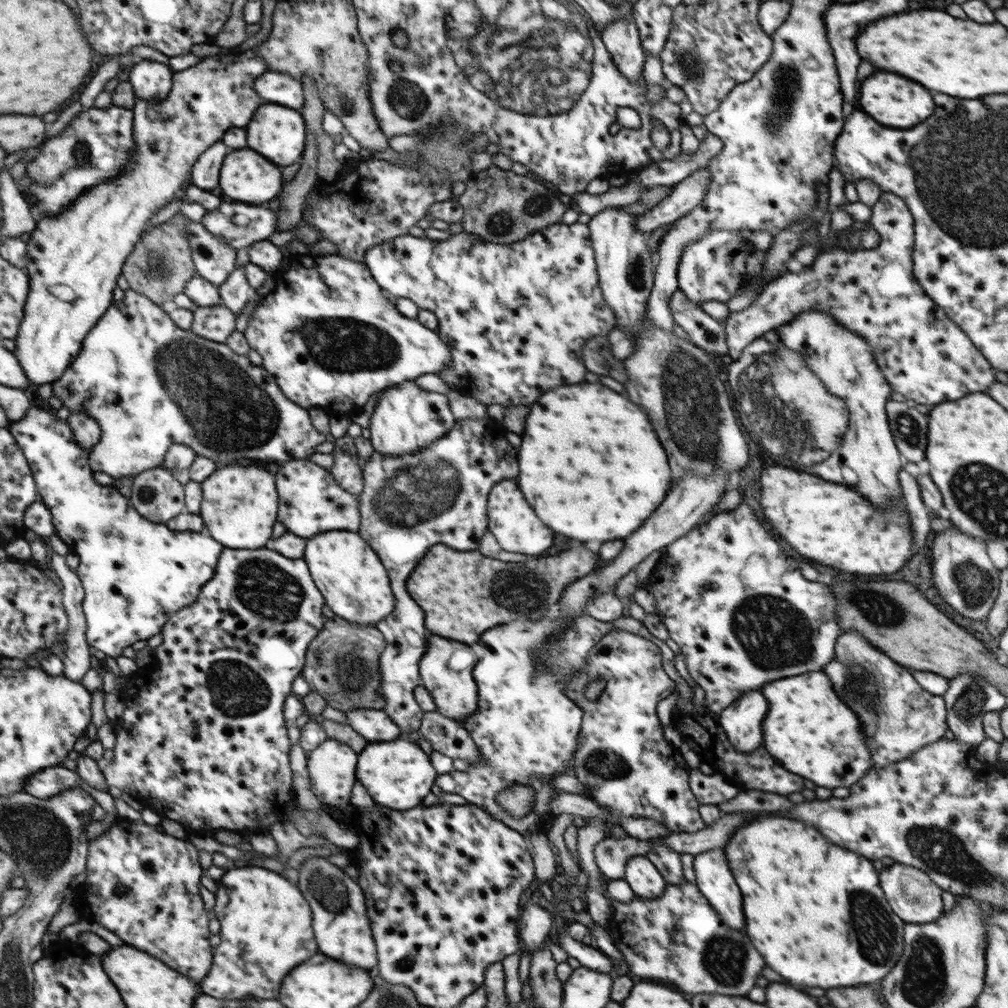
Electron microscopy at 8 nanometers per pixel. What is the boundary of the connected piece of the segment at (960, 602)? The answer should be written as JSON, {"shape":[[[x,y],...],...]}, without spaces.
{"shape":[[[956,526],[932,535],[927,546],[932,554],[932,580],[939,594],[952,608],[972,620],[984,620],[998,595],[1000,572],[987,553],[987,542],[982,538],[972,538]]]}

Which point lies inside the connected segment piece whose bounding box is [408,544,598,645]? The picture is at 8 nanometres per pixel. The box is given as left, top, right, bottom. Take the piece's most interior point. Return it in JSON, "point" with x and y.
{"point":[462,598]}

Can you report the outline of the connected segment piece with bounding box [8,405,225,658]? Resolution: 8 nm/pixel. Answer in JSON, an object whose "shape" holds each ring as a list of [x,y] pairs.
{"shape":[[[32,406],[26,416],[20,421],[14,421],[9,428],[13,431],[14,436],[17,437],[21,448],[25,451],[26,458],[30,466],[33,467],[34,478],[37,480],[38,492],[41,501],[45,503],[53,514],[53,523],[56,534],[68,545],[69,552],[77,554],[80,558],[79,565],[76,568],[76,573],[82,581],[83,589],[85,590],[85,597],[82,602],[83,613],[86,620],[86,640],[89,646],[99,656],[112,656],[118,658],[122,656],[126,646],[132,646],[138,640],[148,640],[150,636],[154,636],[160,632],[165,626],[165,622],[169,620],[173,613],[178,610],[185,609],[197,601],[202,586],[207,584],[208,580],[214,576],[216,567],[220,564],[220,552],[225,550],[220,542],[216,542],[214,538],[208,536],[207,531],[198,532],[178,532],[167,528],[165,523],[155,523],[153,520],[147,519],[134,506],[132,500],[124,496],[118,489],[112,486],[102,486],[94,479],[94,470],[92,464],[89,462],[89,452],[82,449],[80,443],[77,442],[73,427],[66,419],[59,418],[56,414],[50,414],[38,406]]]}

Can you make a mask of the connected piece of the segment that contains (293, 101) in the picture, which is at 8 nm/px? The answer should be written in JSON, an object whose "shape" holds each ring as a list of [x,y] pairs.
{"shape":[[[266,71],[256,81],[256,89],[264,102],[287,106],[299,112],[304,106],[302,81],[288,73]]]}

